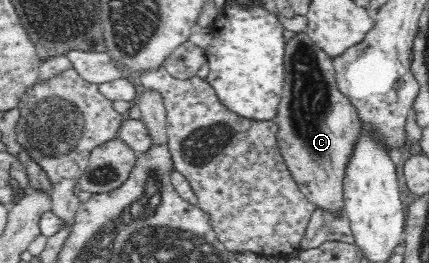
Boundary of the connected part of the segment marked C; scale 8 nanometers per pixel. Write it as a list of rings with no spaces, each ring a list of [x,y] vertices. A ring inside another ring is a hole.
[[[305,30],[286,40],[284,49],[285,79],[275,119],[279,127],[277,145],[293,179],[308,202],[314,202],[316,207],[325,208],[330,212],[340,212],[344,209],[344,172],[346,172],[346,164],[352,154],[354,142],[361,136],[361,118],[357,108],[337,86],[333,59],[310,39]]]

